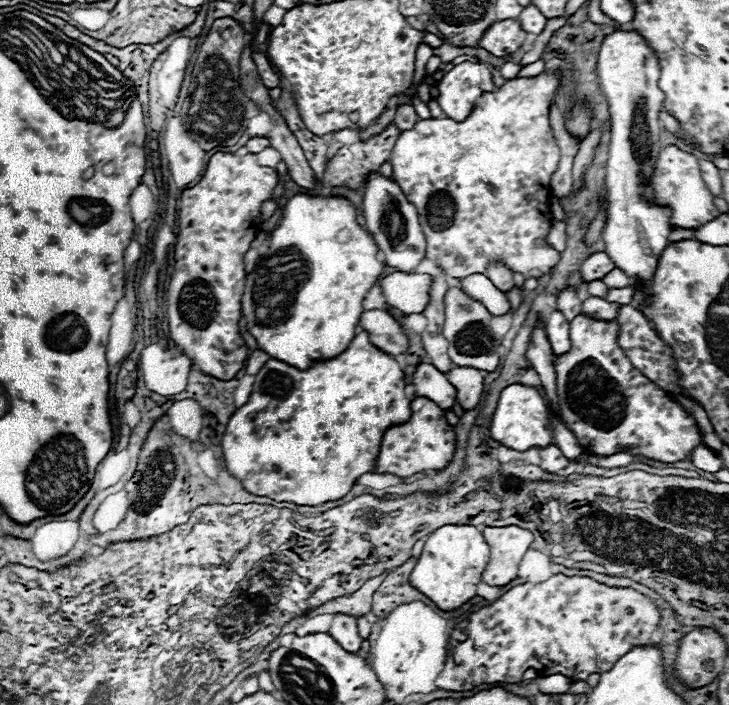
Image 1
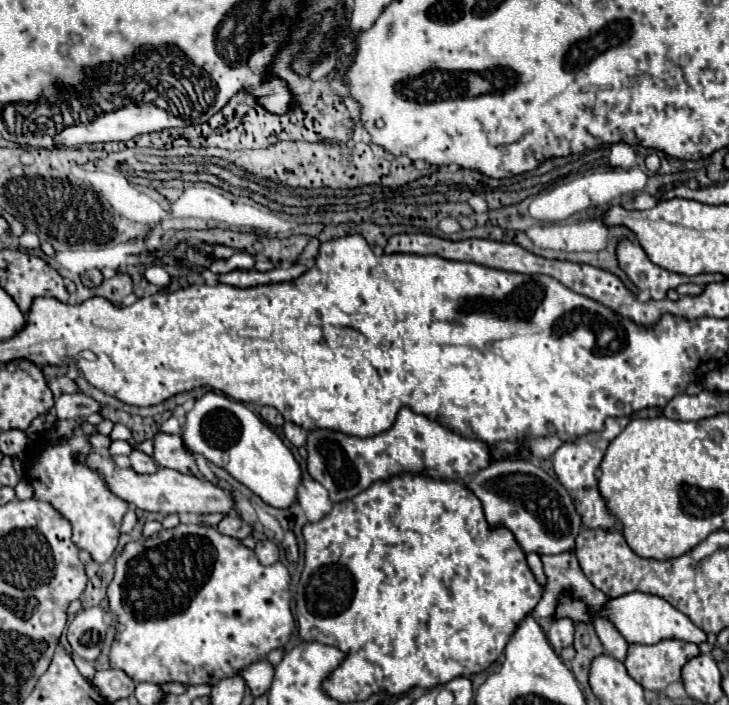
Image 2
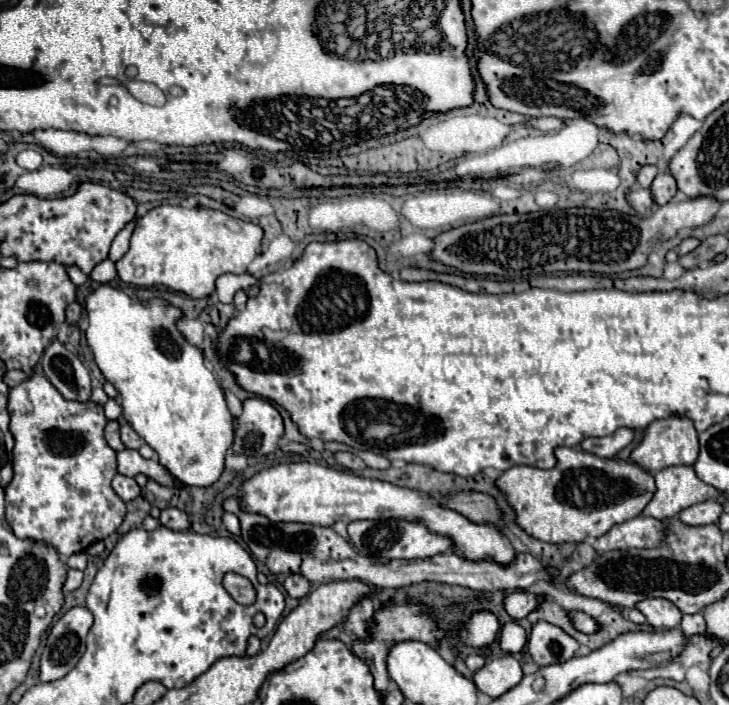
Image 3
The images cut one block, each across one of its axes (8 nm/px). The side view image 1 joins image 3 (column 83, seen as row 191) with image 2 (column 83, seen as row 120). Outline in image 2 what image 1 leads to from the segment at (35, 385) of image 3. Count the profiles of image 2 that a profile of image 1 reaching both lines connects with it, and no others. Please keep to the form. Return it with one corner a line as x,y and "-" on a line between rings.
78,418
78,420
80,420
80,426
74,428
72,436
66,440
52,444
46,440
46,434
44,434
32,442
40,446
30,448
28,458
24,462
24,476
28,484
34,488
34,500
52,504
54,510
60,512
60,516
72,524
74,544
82,550
88,550
92,554
92,560
106,562
118,546
120,524
124,514
128,512
128,504
110,492
100,472
96,472
94,468
78,460
78,456
86,456
94,452
88,438
96,434
96,426
92,426
84,418

